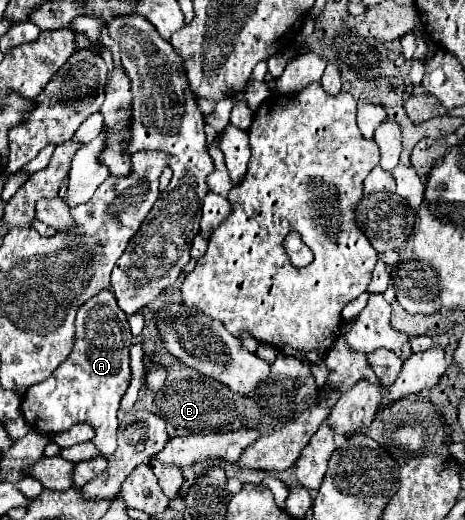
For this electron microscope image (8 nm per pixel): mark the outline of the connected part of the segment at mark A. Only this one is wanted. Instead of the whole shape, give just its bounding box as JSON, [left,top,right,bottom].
[21,289,133,457]

